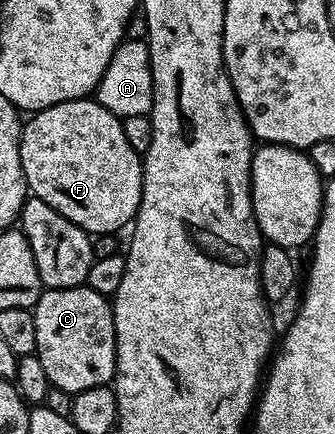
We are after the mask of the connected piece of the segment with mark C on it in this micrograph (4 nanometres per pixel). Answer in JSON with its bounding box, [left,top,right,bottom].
[32,286,118,394]

